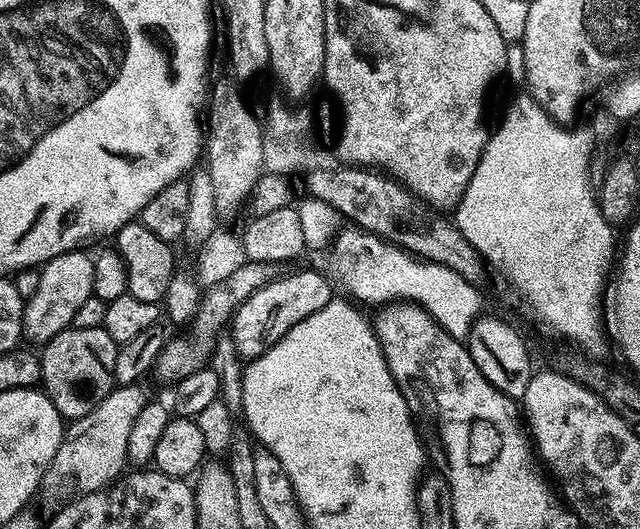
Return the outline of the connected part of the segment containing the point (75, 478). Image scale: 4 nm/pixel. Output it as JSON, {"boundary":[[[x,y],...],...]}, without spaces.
{"boundary":[[[139,383],[113,387],[112,393],[98,407],[90,410],[90,414],[67,425],[58,454],[54,454],[54,462],[48,468],[46,480],[49,485],[69,480],[77,488],[75,491],[83,494],[99,492],[121,479],[128,464],[130,426],[134,426],[134,418],[138,418],[146,403],[140,387]]]}

